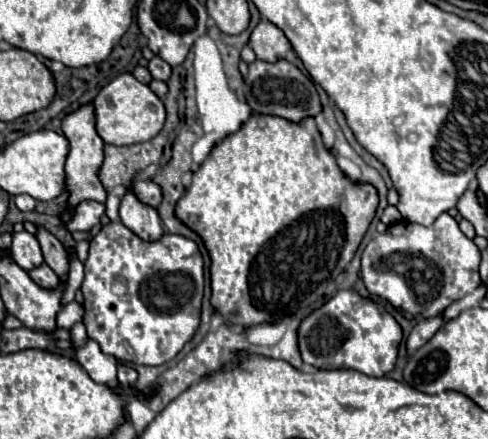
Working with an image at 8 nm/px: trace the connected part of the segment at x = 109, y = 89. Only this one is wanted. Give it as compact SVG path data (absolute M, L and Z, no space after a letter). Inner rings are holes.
M125 72L119 74L115 80L111 80L93 100L95 108L95 128L97 134L105 144L113 146L127 146L151 140L165 124L165 106L155 96L155 92L141 84L133 74Z

